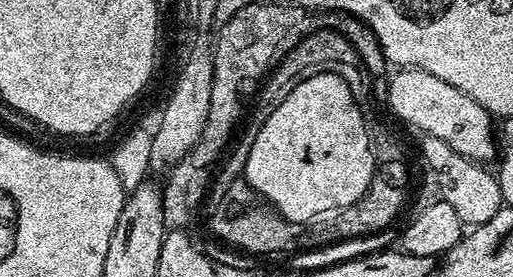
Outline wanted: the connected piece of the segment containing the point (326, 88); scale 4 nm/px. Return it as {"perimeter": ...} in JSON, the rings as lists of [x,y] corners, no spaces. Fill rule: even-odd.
{"perimeter":[[[318,73],[302,85],[298,85],[280,105],[266,118],[246,161],[243,178],[251,190],[262,198],[269,199],[275,210],[290,222],[307,223],[327,215],[324,207],[341,211],[354,205],[366,193],[376,171],[376,152],[372,136],[368,133],[366,115],[360,112],[361,104],[352,96],[352,90],[334,73]]]}

